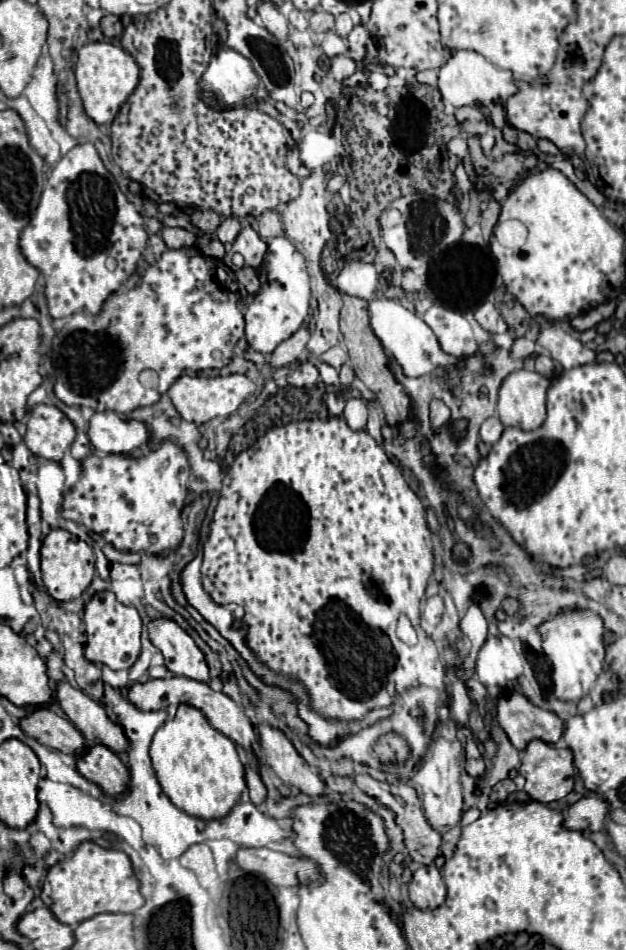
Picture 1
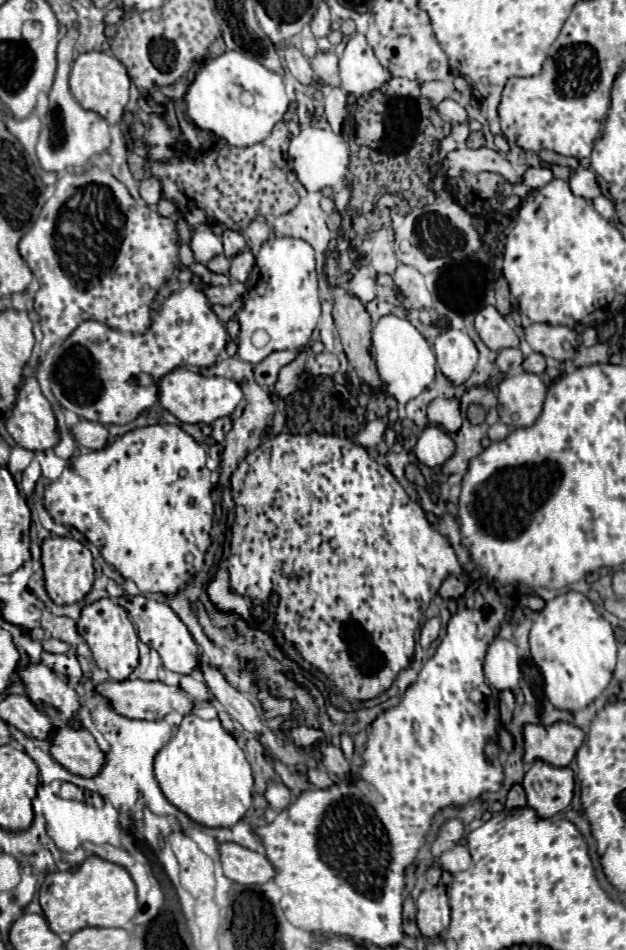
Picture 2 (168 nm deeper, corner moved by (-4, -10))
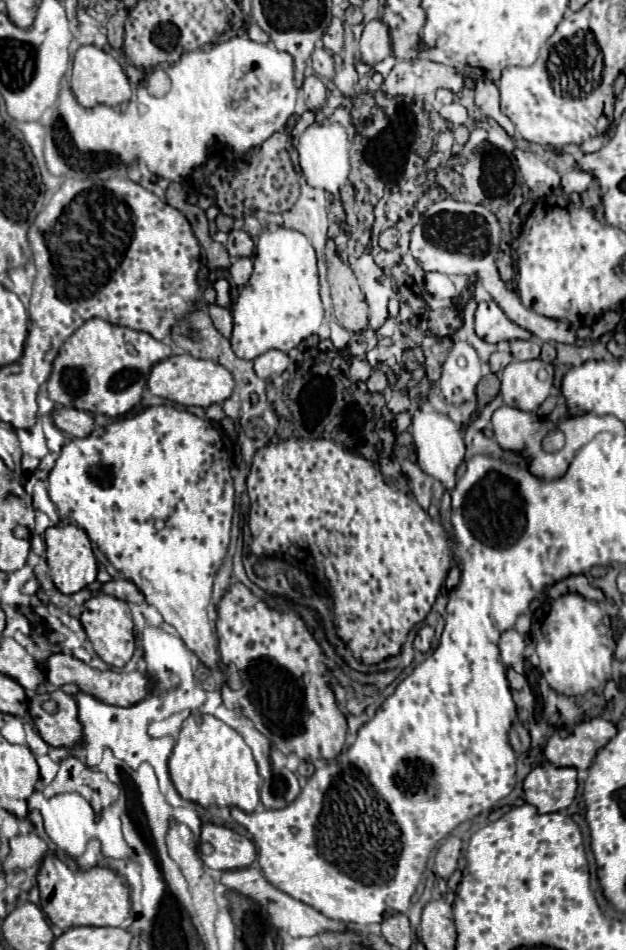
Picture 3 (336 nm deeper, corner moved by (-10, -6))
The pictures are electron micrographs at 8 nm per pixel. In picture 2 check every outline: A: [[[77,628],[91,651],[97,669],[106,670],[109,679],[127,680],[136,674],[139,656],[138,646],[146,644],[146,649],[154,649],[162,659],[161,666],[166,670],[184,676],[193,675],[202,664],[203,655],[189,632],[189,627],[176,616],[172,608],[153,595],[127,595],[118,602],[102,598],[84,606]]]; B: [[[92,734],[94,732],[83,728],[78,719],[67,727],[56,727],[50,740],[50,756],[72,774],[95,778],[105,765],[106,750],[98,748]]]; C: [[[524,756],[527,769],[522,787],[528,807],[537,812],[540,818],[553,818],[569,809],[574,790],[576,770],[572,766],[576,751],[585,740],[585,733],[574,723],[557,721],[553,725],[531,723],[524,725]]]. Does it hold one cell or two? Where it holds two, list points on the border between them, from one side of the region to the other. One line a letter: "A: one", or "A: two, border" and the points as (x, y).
A: two, border (119, 602), (134, 624), (140, 644)
B: one
C: two, border (528, 766), (537, 758), (553, 765), (571, 766)

